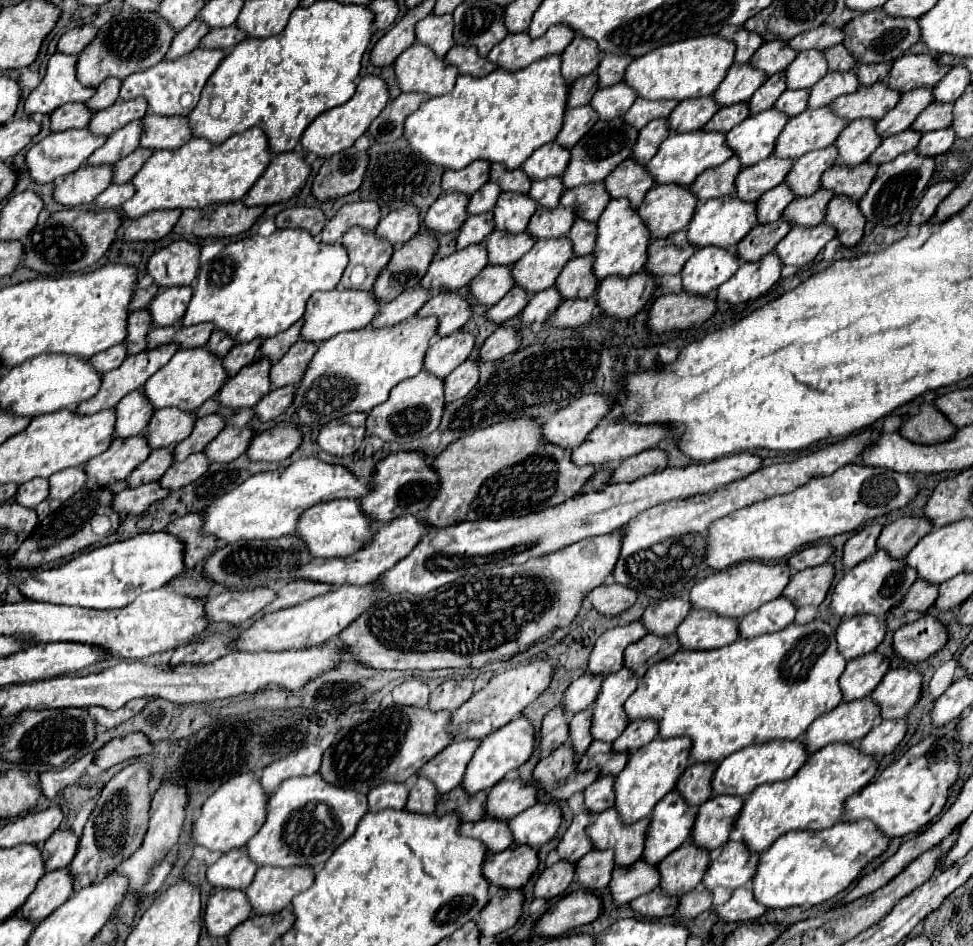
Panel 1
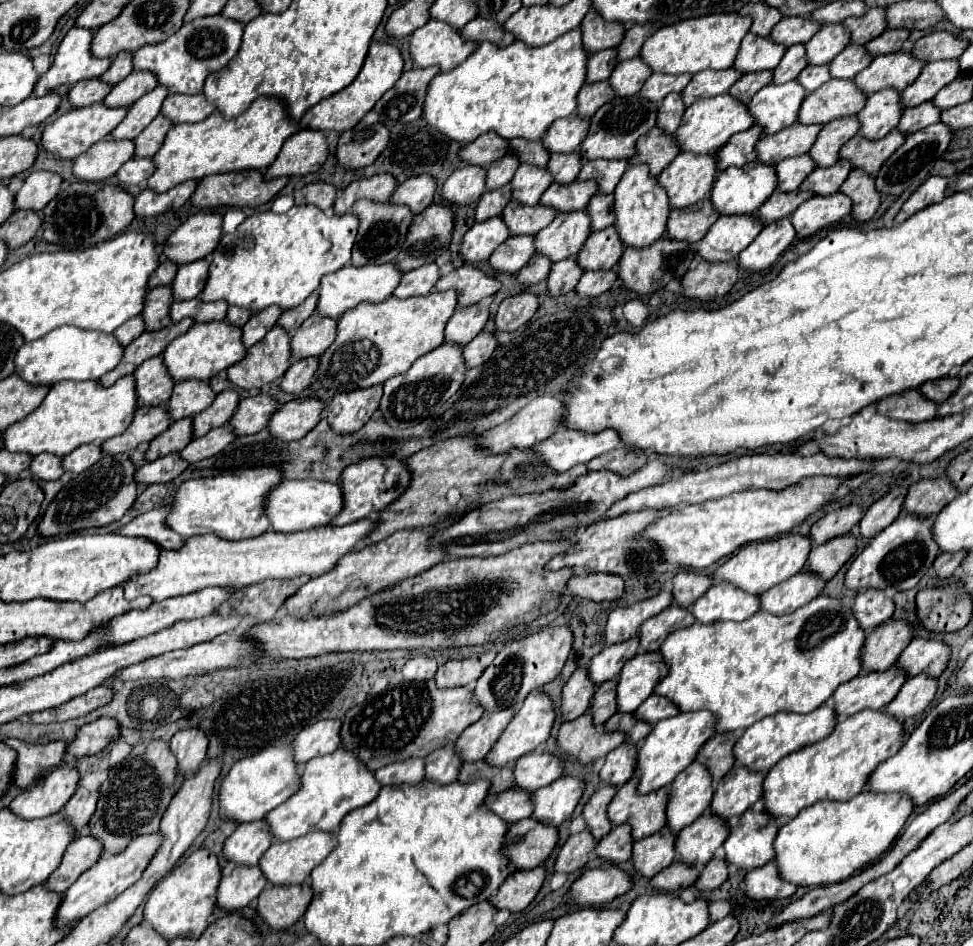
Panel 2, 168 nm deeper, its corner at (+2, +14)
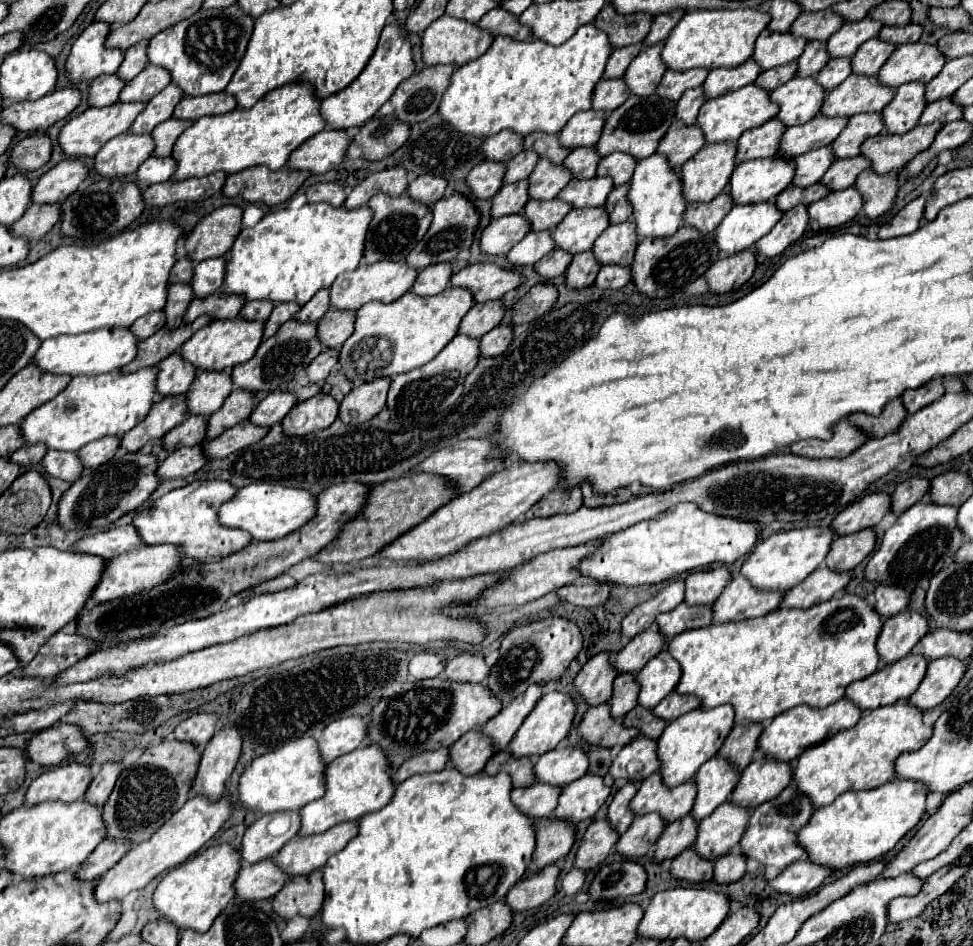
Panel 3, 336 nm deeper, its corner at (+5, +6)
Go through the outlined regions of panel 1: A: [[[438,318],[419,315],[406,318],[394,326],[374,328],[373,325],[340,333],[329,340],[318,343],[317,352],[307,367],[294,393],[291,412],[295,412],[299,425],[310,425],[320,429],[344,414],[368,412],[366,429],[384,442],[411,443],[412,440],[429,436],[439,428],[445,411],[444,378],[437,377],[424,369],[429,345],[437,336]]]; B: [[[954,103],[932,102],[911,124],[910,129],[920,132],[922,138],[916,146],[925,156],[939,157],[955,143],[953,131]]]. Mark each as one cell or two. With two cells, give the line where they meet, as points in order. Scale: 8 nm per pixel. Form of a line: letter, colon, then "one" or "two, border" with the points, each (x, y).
A: two, border (424, 369), (413, 377), (397, 383), (390, 390), (386, 400), (375, 405), (368, 413)
B: two, border (951, 127), (933, 129), (926, 131), (922, 135)

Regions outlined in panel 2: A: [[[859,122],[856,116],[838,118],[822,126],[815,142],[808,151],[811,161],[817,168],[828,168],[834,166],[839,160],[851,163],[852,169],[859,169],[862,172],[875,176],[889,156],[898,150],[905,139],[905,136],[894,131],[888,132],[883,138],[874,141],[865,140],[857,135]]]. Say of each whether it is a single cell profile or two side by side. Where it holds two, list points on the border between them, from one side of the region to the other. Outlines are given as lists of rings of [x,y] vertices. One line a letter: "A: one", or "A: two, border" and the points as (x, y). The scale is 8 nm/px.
A: two, border (856, 135), (853, 135), (838, 150), (838, 157), (840, 159)

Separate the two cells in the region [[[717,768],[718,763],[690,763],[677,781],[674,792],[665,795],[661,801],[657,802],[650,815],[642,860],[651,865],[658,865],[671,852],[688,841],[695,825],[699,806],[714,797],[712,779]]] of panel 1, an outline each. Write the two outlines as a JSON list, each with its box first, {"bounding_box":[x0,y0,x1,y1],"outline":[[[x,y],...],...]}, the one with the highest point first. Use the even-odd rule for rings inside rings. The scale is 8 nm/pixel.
[{"bounding_box":[674,763,718,808],"outline":[[[690,763],[688,768],[682,772],[674,791],[679,791],[680,796],[687,801],[691,808],[699,808],[709,798],[714,797],[712,790],[712,779],[715,770],[718,768],[718,763]]]},{"bounding_box":[642,791,698,865],"outline":[[[679,791],[665,795],[650,815],[642,860],[658,865],[686,843],[691,837],[697,814],[698,808],[691,808]]]}]

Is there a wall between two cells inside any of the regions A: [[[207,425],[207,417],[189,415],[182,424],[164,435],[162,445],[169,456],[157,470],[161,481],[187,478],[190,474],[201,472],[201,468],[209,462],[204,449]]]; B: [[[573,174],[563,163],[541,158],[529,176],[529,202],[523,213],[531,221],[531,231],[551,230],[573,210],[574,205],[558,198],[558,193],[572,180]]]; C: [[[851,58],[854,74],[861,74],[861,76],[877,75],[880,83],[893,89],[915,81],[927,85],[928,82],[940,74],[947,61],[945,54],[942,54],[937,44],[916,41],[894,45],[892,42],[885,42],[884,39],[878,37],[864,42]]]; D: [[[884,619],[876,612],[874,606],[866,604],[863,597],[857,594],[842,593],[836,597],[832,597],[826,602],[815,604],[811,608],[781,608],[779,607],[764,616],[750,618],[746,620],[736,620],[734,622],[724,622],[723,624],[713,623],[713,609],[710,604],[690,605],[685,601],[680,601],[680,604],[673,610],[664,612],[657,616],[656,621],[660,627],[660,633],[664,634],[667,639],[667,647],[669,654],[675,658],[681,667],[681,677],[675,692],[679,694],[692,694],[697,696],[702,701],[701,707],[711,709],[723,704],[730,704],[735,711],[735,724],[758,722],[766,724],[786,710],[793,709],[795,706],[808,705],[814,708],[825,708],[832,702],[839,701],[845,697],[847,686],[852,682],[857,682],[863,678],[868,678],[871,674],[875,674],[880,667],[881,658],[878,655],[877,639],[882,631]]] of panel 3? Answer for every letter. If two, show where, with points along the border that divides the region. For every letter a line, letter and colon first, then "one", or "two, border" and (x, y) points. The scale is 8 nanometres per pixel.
A: two, border (203, 444), (186, 445), (176, 448), (169, 453)
B: two, border (557, 197), (550, 199), (532, 197), (530, 199)
C: two, border (897, 45), (881, 66), (877, 75)
D: two, border (712, 623), (701, 627), (685, 629), (674, 635), (668, 642)

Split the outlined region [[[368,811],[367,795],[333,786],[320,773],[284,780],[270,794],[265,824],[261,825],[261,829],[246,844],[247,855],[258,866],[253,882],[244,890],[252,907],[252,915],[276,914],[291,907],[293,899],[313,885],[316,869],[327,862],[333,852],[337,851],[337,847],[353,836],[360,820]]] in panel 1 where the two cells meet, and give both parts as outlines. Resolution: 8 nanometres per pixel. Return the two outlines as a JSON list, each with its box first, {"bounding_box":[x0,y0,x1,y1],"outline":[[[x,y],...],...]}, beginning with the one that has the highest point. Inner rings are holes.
[{"bounding_box":[247,773,368,868],"outline":[[[320,773],[288,778],[270,794],[265,824],[247,842],[247,855],[258,867],[318,868],[353,836],[368,811],[367,795],[333,786]]]},{"bounding_box":[245,867,316,915],"outline":[[[258,867],[245,895],[252,915],[276,914],[291,907],[293,899],[313,885],[316,867]]]}]

